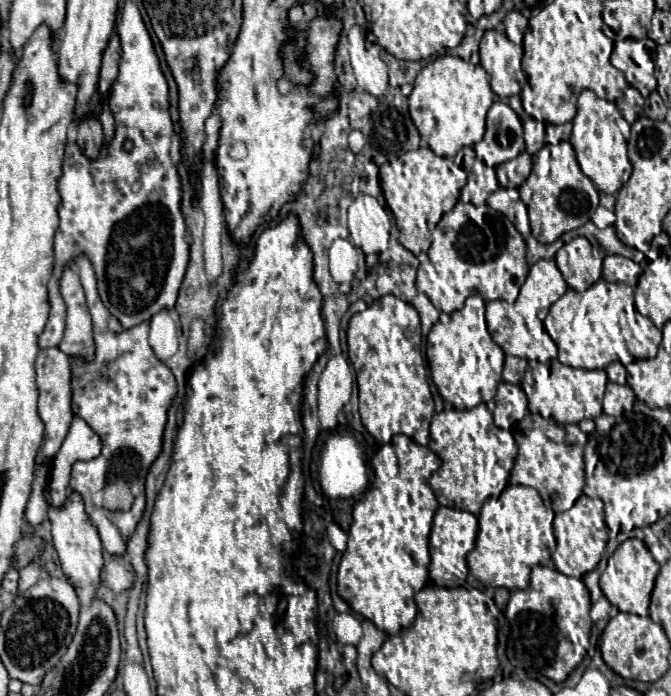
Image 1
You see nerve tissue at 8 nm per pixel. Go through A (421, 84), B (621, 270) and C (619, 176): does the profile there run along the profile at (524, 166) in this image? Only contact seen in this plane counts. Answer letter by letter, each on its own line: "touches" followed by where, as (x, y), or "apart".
A: apart
B: apart
C: apart

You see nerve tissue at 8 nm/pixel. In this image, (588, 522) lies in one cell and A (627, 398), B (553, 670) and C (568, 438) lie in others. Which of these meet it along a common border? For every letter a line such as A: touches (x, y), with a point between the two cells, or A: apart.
A: apart
B: touches (564, 573)
C: touches (570, 507)

